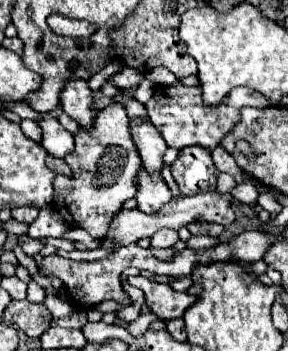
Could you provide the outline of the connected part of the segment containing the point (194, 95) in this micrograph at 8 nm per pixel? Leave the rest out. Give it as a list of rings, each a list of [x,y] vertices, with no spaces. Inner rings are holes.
[[[175,83],[171,87],[155,87],[155,95],[147,101],[147,113],[151,123],[157,127],[165,143],[173,149],[185,149],[199,145],[203,149],[213,151],[221,139],[229,133],[229,129],[239,121],[239,111],[245,103],[251,103],[253,107],[265,107],[269,105],[261,93],[249,89],[249,87],[237,87],[233,89],[219,107],[207,107],[201,105],[201,89],[199,87],[187,87],[183,83]]]

